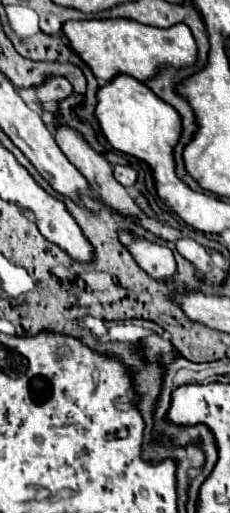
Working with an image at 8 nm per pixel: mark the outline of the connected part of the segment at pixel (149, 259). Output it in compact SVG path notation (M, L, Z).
M120 231L120 241L128 247L128 251L134 255L136 263L156 281L168 281L174 279L178 273L176 259L172 251L166 245L150 243L146 239L138 239L130 235L128 231Z

